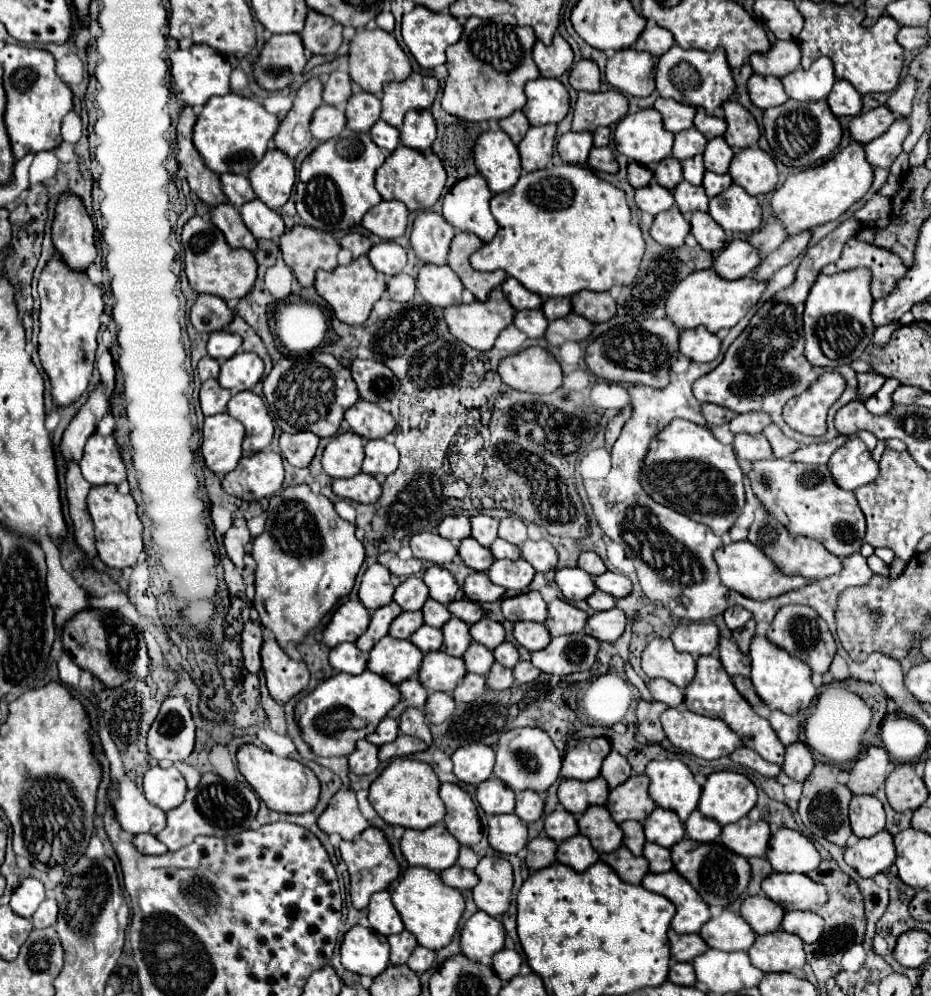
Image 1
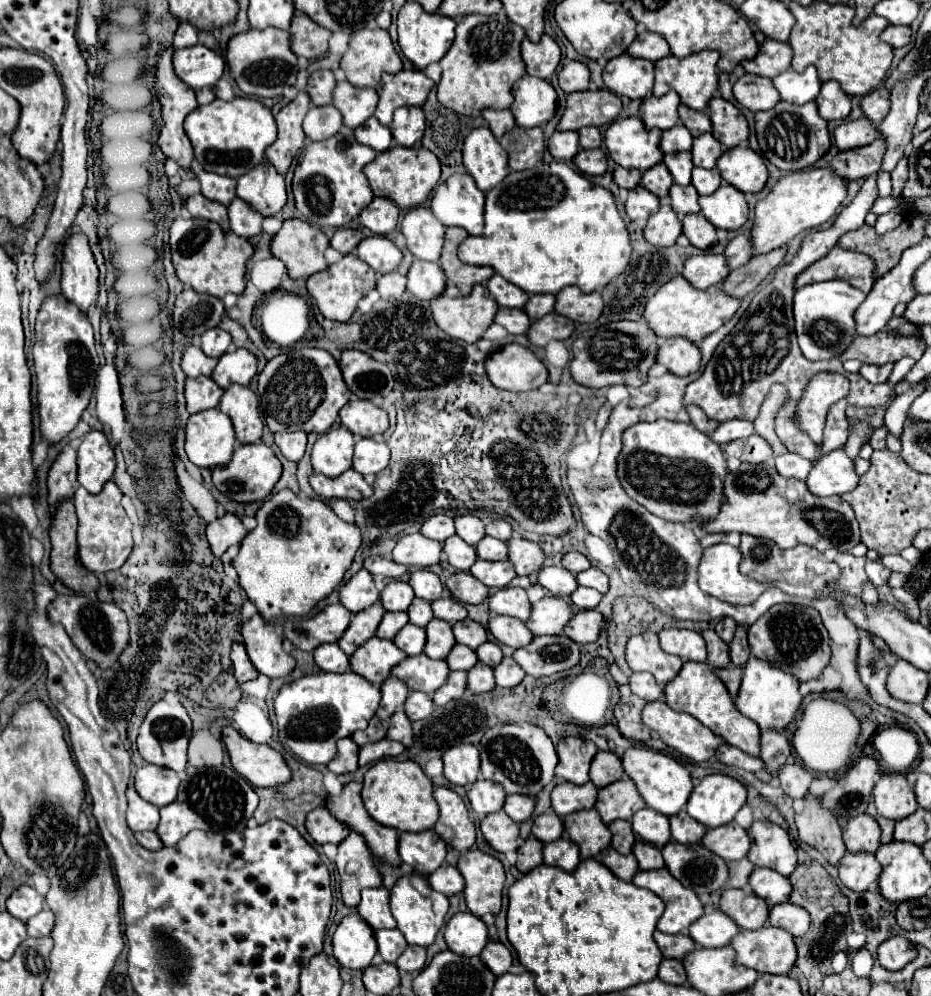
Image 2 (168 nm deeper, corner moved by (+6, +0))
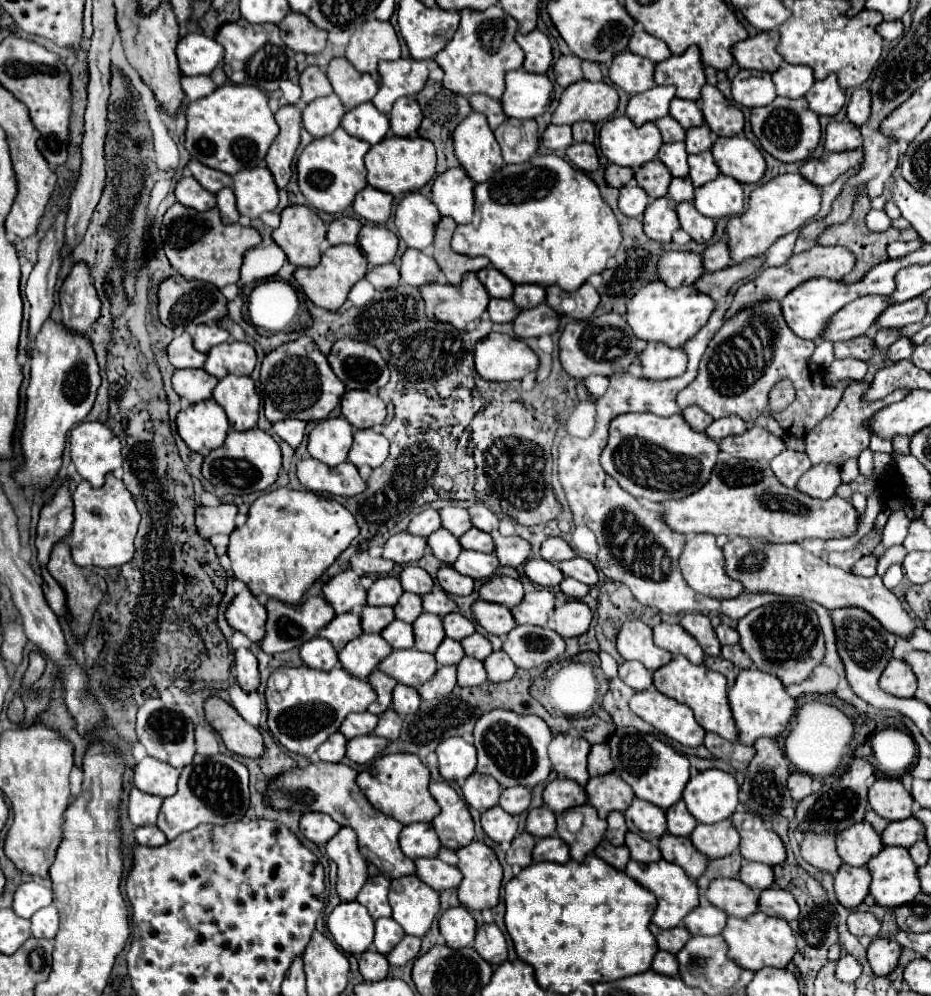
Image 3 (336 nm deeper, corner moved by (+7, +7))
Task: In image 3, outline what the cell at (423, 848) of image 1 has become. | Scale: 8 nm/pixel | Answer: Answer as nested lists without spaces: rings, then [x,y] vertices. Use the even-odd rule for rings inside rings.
[[[410,823],[400,833],[400,847],[406,857],[436,857],[440,851],[440,841],[430,823]]]

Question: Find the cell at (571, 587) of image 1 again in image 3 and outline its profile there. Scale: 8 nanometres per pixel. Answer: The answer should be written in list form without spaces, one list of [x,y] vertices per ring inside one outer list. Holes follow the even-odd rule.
[[[544,559],[526,561],[524,573],[534,585],[540,585],[540,587],[546,587],[546,589],[556,589],[562,581],[562,571],[556,565],[550,565],[550,561],[544,561]]]

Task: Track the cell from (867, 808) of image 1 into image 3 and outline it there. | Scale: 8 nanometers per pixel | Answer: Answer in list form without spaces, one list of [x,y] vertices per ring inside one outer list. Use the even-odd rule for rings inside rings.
[[[860,821],[836,837],[836,849],[842,863],[864,867],[882,849],[882,841],[870,823]]]

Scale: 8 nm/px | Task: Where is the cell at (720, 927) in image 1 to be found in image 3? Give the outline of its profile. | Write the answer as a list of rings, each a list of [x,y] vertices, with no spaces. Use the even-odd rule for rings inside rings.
[[[714,905],[696,907],[684,917],[684,927],[692,935],[720,935],[728,915]]]

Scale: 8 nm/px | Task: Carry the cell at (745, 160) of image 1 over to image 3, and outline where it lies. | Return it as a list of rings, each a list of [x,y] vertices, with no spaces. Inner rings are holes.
[[[718,137],[710,151],[718,169],[740,183],[758,183],[766,171],[762,153],[746,137]]]

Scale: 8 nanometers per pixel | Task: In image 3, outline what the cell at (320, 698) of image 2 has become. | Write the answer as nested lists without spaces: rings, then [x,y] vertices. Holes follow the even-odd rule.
[[[314,637],[306,641],[300,647],[300,657],[308,667],[280,667],[270,675],[266,683],[264,695],[268,707],[268,729],[274,739],[288,751],[312,757],[318,745],[324,743],[334,731],[338,731],[344,717],[348,713],[366,711],[366,707],[374,701],[376,693],[374,689],[370,689],[368,681],[356,679],[348,675],[342,667],[336,667],[338,655],[326,639]]]

